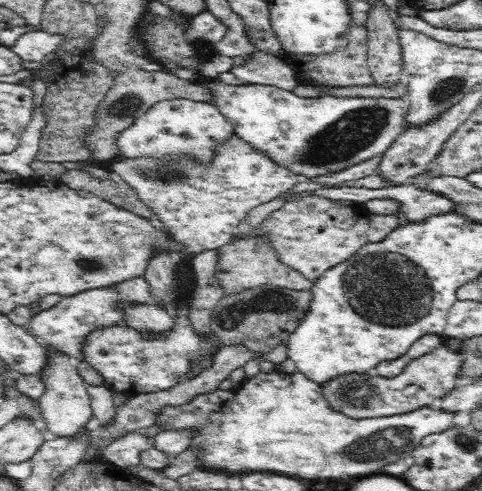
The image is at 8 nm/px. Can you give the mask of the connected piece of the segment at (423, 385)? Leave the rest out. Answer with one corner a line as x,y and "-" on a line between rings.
441,345
439,348
434,349
432,353
423,355
406,364
406,367
398,375
371,377
367,373
342,373
336,375
336,377
330,377
324,383
320,383
320,393
332,410
352,419
384,418
405,414
427,407
434,399
444,396
451,389
454,389
456,387
456,373
458,373
461,363
461,351
452,351
446,345

